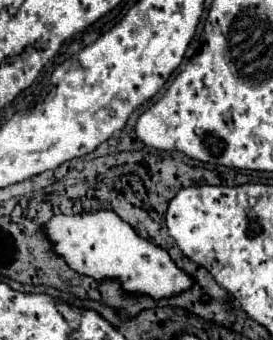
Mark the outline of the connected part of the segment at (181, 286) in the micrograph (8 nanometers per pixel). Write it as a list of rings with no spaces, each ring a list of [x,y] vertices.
[[[94,211],[82,215],[54,215],[46,225],[46,235],[54,243],[54,251],[80,275],[90,275],[96,281],[106,277],[118,279],[130,293],[146,293],[154,299],[170,297],[192,287],[190,275],[176,267],[170,255],[136,235],[114,211]]]

